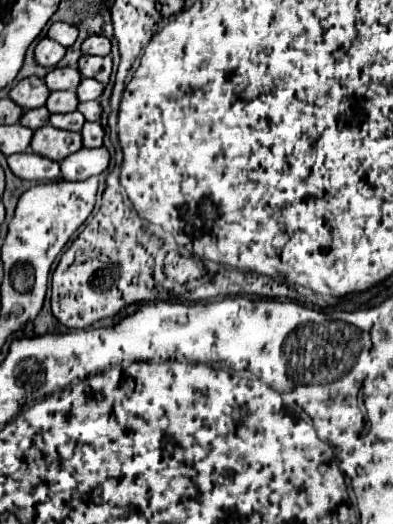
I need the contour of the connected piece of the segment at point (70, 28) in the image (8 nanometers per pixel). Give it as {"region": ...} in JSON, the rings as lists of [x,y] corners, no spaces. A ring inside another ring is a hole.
{"region":[[[53,23],[49,29],[49,37],[61,43],[63,47],[71,47],[77,41],[77,35],[79,35],[79,29],[69,23]]]}

